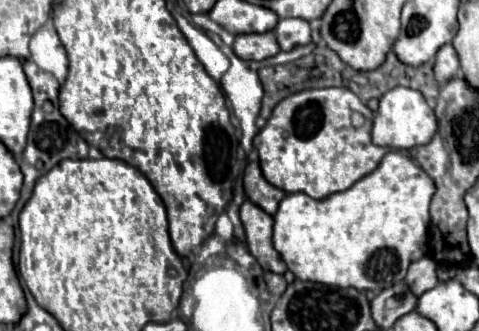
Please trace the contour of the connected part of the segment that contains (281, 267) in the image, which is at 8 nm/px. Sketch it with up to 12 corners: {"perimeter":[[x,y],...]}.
{"perimeter":[[246,200],[240,220],[264,270],[284,274],[272,246],[272,216]]}

